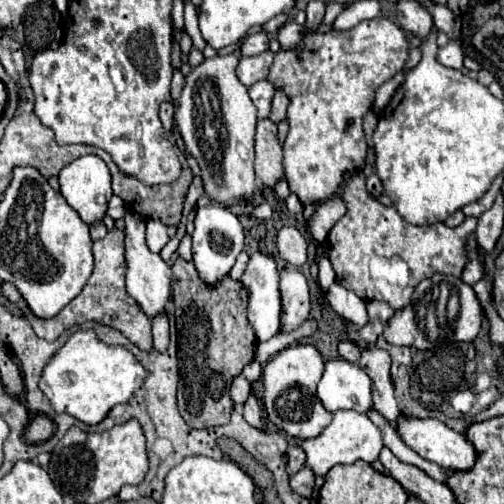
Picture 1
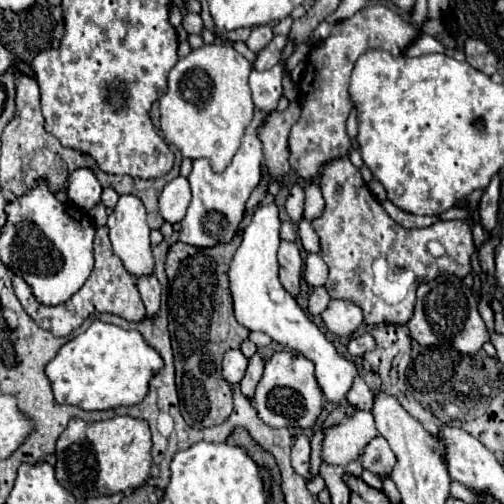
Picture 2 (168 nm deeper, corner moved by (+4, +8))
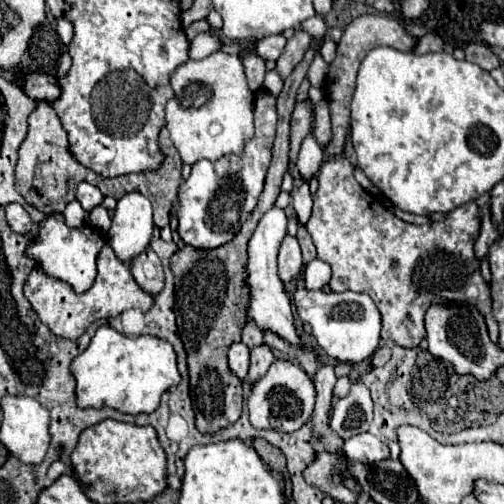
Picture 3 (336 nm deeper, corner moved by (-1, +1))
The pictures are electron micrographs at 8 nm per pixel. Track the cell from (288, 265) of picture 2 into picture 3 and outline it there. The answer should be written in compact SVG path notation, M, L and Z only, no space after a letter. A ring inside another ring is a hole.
M285 235L279 247L279 277L283 283L293 283L303 267L299 241L293 235Z

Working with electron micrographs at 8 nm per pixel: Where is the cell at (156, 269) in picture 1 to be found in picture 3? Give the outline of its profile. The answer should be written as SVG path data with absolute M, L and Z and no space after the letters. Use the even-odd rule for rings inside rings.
M139 191L127 193L117 201L117 211L113 213L113 225L107 233L109 245L115 255L129 263L135 255L145 251L153 233L151 203Z

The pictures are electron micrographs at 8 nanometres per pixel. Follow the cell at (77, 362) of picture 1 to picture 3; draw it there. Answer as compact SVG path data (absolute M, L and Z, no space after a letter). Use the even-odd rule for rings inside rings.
M99 327L87 351L73 359L71 371L77 379L79 407L113 407L121 413L153 413L159 407L161 395L181 381L177 355L169 341L141 335L125 337L111 327Z

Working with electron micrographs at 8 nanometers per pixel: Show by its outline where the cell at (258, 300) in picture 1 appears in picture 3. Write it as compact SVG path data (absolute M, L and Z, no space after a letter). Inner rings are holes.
M271 207L259 221L257 231L253 233L249 241L249 261L247 261L247 285L251 289L251 301L247 307L247 315L255 321L257 327L261 329L271 329L277 333L281 339L299 345L303 343L301 337L297 335L297 329L293 325L293 307L291 299L283 289L283 281L277 275L277 251L287 233L287 217L285 211L279 207Z

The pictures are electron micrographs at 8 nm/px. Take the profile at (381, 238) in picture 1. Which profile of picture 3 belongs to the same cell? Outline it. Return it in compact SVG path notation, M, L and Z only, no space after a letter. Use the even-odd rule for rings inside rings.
M342 156L328 158L317 173L318 187L313 195L313 213L307 231L317 247L317 257L331 265L331 291L359 291L373 297L381 315L385 341L415 349L425 339L425 311L435 303L475 305L487 319L491 341L497 343L499 325L491 317L489 285L481 277L473 243L479 237L479 207L475 201L447 213L445 221L413 225L387 211L353 177L353 166ZM447 253L459 259L459 267L421 267L425 259Z

